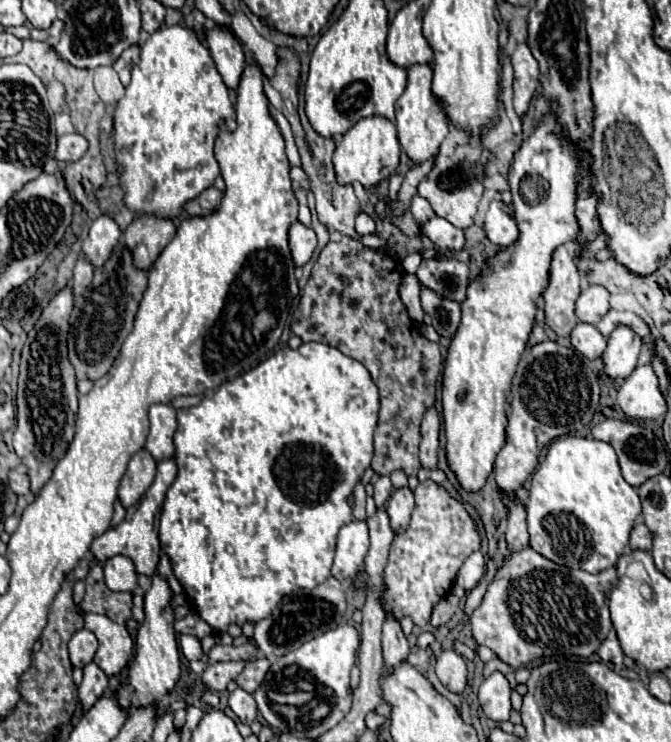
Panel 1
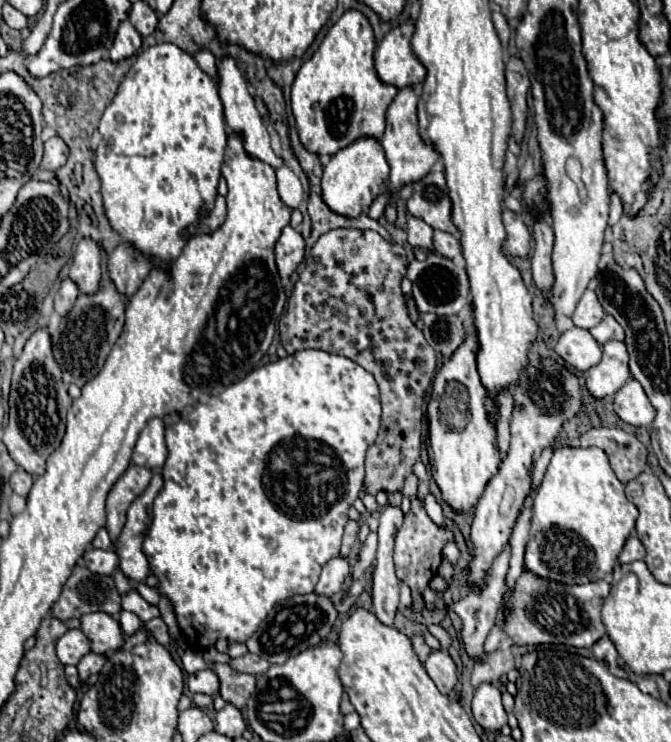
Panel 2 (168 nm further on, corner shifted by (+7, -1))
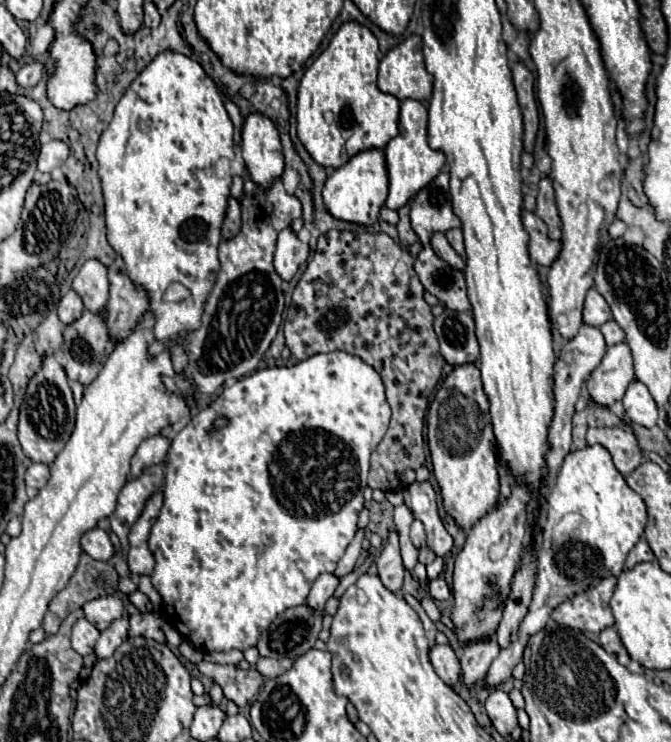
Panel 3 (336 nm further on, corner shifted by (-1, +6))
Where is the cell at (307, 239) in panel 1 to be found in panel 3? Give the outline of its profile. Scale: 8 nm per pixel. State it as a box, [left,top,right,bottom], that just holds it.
[275,227,309,281]

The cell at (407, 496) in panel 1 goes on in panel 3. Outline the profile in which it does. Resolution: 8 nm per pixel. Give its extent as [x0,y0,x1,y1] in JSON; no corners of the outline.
[377,531,405,591]

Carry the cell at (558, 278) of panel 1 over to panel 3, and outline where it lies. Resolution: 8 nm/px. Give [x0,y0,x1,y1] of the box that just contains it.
[535,177,561,239]

